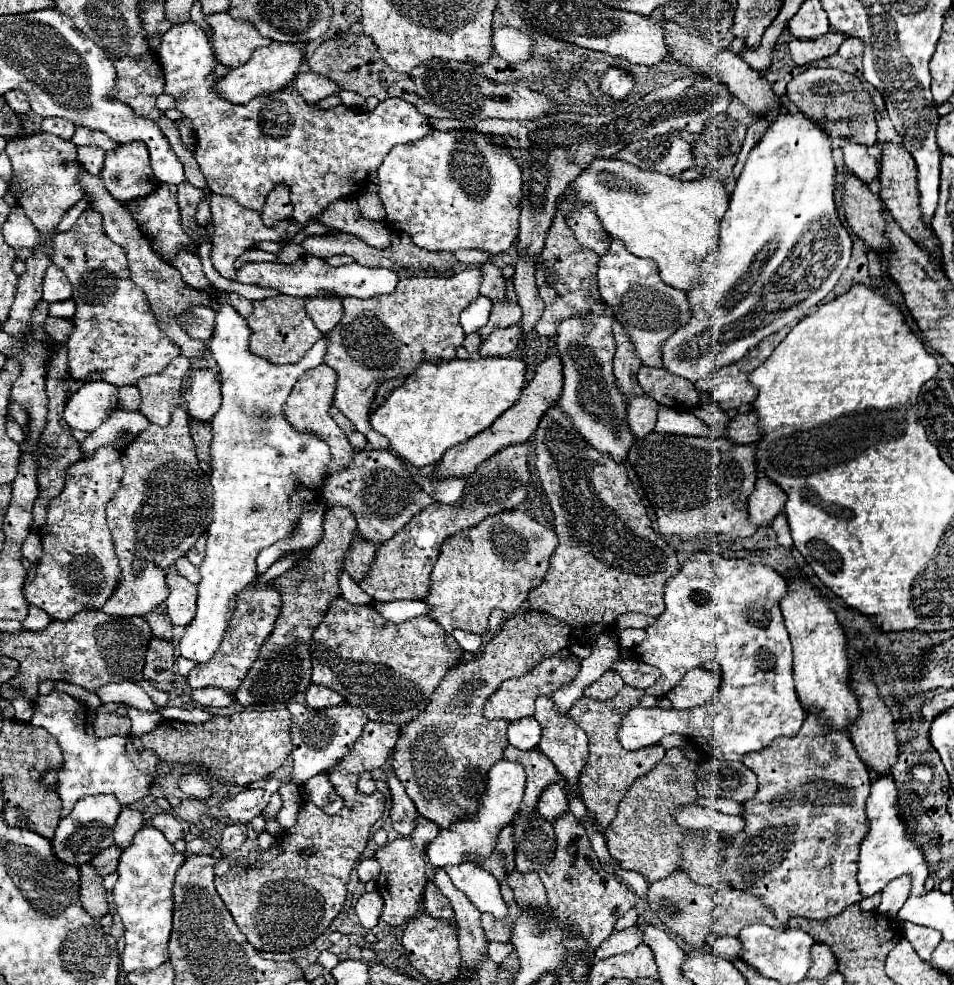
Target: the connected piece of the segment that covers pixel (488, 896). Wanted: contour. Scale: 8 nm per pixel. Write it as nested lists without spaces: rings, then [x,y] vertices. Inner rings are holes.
[[[463,863],[457,867],[445,867],[445,873],[479,911],[489,911],[497,919],[503,919],[507,915],[507,903],[499,893],[495,877],[489,871],[481,869],[481,865]]]

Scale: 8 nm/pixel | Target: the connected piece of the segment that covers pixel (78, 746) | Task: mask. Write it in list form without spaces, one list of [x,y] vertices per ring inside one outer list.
[[[51,691],[49,695],[39,695],[33,703],[33,719],[29,723],[47,729],[63,747],[65,767],[59,773],[45,773],[43,781],[47,785],[59,783],[59,797],[65,805],[75,805],[85,795],[113,793],[121,805],[131,805],[145,795],[149,795],[149,785],[155,777],[157,757],[151,751],[137,751],[131,737],[95,737],[85,733],[85,705],[67,693]]]

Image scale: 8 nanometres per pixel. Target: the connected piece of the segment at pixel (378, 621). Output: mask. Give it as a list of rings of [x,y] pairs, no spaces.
[[[337,597],[329,605],[321,625],[313,631],[311,661],[313,683],[341,693],[349,705],[361,707],[371,721],[385,721],[403,727],[425,711],[445,673],[463,661],[463,651],[449,649],[445,629],[441,629],[441,625],[437,625],[431,617],[417,617],[395,625],[385,621],[371,605],[353,605],[343,597]]]

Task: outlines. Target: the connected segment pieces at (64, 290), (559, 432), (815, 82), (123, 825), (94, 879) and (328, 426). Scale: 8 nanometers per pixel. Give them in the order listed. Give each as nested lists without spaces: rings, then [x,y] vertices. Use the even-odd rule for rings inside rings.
[[[49,265],[49,269],[45,271],[45,279],[43,279],[43,301],[47,303],[65,301],[71,297],[71,293],[73,291],[65,273],[57,269],[55,265]]]
[[[559,403],[551,405],[549,411],[545,411],[541,417],[533,443],[535,465],[555,513],[559,545],[551,555],[551,567],[543,583],[527,597],[529,609],[537,613],[549,613],[559,621],[567,621],[571,635],[579,641],[579,645],[593,645],[597,635],[611,631],[619,615],[643,613],[659,617],[665,611],[665,581],[679,573],[679,563],[667,541],[653,531],[647,511],[627,479],[625,467],[615,463],[611,457],[605,457],[605,453],[597,453],[597,449],[593,449],[581,435],[577,435],[573,421],[561,413]]]
[[[809,67],[807,71],[803,71],[787,83],[787,97],[799,113],[821,121],[829,137],[857,137],[857,141],[865,143],[867,147],[871,147],[877,141],[875,107],[871,103],[871,95],[865,91],[865,87],[855,75],[849,75],[839,69]]]
[[[123,807],[121,815],[117,819],[117,825],[113,829],[115,845],[119,845],[121,849],[127,849],[129,847],[129,841],[133,841],[133,837],[139,833],[139,829],[143,825],[145,825],[145,819],[143,819],[143,813],[141,811]]]
[[[91,863],[79,865],[81,871],[81,905],[93,919],[101,919],[109,913],[107,891],[103,887],[103,877],[93,869]]]
[[[321,363],[319,367],[313,367],[309,371],[305,371],[299,381],[295,383],[287,403],[285,403],[285,417],[289,419],[289,423],[299,429],[299,431],[313,431],[315,435],[319,435],[321,439],[325,439],[331,447],[331,465],[329,465],[329,473],[345,467],[351,463],[351,445],[349,439],[345,437],[345,433],[341,431],[341,427],[333,421],[333,417],[329,415],[329,405],[333,401],[333,391],[335,391],[335,381],[337,375],[335,371]]]

